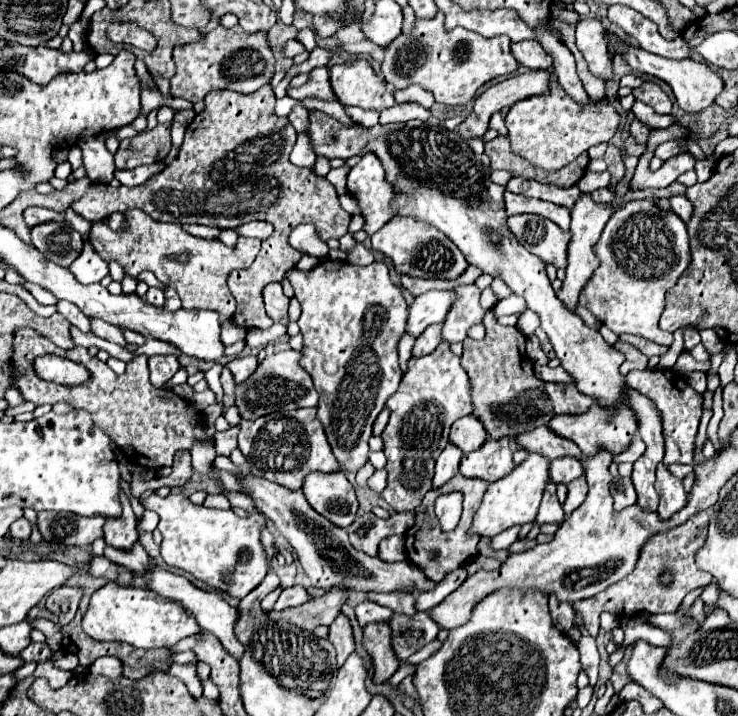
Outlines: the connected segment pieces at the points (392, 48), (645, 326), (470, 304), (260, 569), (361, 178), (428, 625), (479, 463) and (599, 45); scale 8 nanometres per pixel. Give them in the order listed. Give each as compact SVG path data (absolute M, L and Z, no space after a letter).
M438 12L434 18L416 18L408 34L400 34L384 48L384 60L380 66L380 78L394 90L418 84L432 92L436 102L448 106L462 106L470 102L476 90L498 78L510 76L518 68L510 52L510 38L482 38L466 28L444 28L444 14Z
M632 200L618 208L614 216L610 216L600 240L598 240L598 256L600 266L590 278L590 284L580 294L580 304L586 306L604 326L614 330L616 334L636 334L650 342L670 346L672 334L658 328L660 314L664 310L664 294L676 280L682 276L686 266L690 266L690 248L688 234L684 222L674 212L664 212L654 200Z
M476 284L456 286L456 300L442 322L442 342L454 344L466 338L470 326L482 322L484 308L480 306L480 290Z
M150 494L142 506L160 516L162 526L158 524L158 530L164 536L160 554L166 566L180 568L234 598L244 598L266 578L266 552L260 544L260 528L266 524L262 514L252 512L248 518L240 518L234 510L196 506L182 494L168 494L166 498Z
M374 154L362 156L362 160L350 170L348 174L348 192L356 198L362 218L364 218L364 232L372 236L378 232L386 222L398 216L392 210L392 200L396 198L394 186L386 182L384 168Z
M416 612L410 616L394 614L388 624L392 630L392 648L398 660L406 660L410 654L430 644L440 630L426 612Z
M508 438L502 440L486 440L478 452L470 456L462 456L460 460L460 474L468 478L480 478L484 482L496 482L510 474L514 468L512 464L512 448Z
M582 18L576 26L576 44L586 58L590 72L602 80L610 80L612 60L608 58L608 40L602 22L596 18Z

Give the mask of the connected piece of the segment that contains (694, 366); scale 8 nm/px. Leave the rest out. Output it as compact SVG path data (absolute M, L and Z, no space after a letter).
M682 352L678 356L678 362L676 362L674 370L680 372L680 374L690 374L690 372L704 372L704 374L708 374L710 372L710 360L708 362L696 362L690 356L690 352Z

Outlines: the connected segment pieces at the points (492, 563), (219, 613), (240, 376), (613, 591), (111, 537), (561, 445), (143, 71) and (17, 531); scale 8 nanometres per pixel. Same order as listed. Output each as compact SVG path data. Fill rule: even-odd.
M476 556L470 564L466 564L466 570L468 570L468 574L474 574L474 572L478 572L478 570L498 570L500 568L500 560L496 560L496 558L488 558L488 556Z
M154 566L150 570L150 576L146 576L146 580L140 580L140 578L134 578L132 586L142 586L142 588L150 588L152 592L168 598L168 600L174 600L174 602L180 602L182 606L186 606L186 610L190 610L194 614L194 618L198 620L200 628L206 630L206 632L212 632L222 644L224 648L232 654L232 656L242 656L242 644L238 642L238 638L234 636L234 620L238 620L238 614L236 614L236 608L232 608L228 602L224 602L218 594L214 592L206 592L206 590L200 590L196 588L192 582L188 582L184 576L178 576L178 574L172 574L172 572L166 572L164 568L160 566Z
M256 356L234 358L234 360L230 360L230 362L226 364L226 368L228 368L228 370L232 372L232 376L234 376L234 382L242 382L242 380L246 380L246 378L254 372L256 366L258 366Z
M702 510L702 512L692 514L684 524L680 524L680 526L668 530L668 532L658 532L658 534L650 536L648 542L640 550L640 558L638 558L632 574L628 574L620 582L612 584L610 588L606 588L598 596L592 596L590 600L580 600L580 602L572 604L574 610L582 612L584 628L596 638L600 628L600 614L604 610L614 612L618 616L634 616L634 614L640 614L640 612L650 612L650 614L676 612L678 604L684 600L684 596L690 590L702 588L702 586L712 582L712 576L708 572L702 572L694 562L696 552L704 546L706 534L708 534L708 514ZM666 568L672 572L672 584L670 586L658 584L660 574Z
M122 492L122 502L124 502L124 516L120 516L118 520L108 520L108 532L104 532L104 540L108 546L118 548L118 550L130 550L136 540L138 540L138 532L136 532L136 516L130 508L130 502L126 498L126 494Z
M540 426L532 432L520 434L516 442L526 450L526 452L536 452L542 454L550 460L572 456L572 458L581 459L582 452L571 440L562 440L560 436L554 436L546 426Z
M141 59L136 60L135 70L140 82L146 84L146 86L150 88L157 88L152 76L150 76L150 73Z
M20 518L10 526L10 536L16 540L28 540L30 534L32 534L32 524L26 518Z

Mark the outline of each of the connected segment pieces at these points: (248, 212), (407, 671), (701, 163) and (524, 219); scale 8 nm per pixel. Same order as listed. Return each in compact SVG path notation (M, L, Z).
M266 84L262 90L254 94L238 94L230 90L218 90L210 92L210 96L204 98L206 110L202 114L196 114L192 124L186 128L184 144L180 146L180 152L172 164L168 164L162 172L154 174L150 180L136 188L118 186L112 188L110 184L92 183L88 190L80 198L72 202L72 210L78 212L88 222L98 222L110 216L112 212L126 212L126 208L142 208L152 220L158 222L178 222L178 224L204 224L214 228L230 228L240 226L252 220L264 220L274 226L274 232L270 238L262 241L261 250L252 262L252 266L246 272L230 272L228 274L228 286L238 302L238 308L232 316L232 322L238 328L244 330L264 330L270 328L274 322L266 316L264 300L262 300L262 288L271 282L281 283L284 272L294 268L300 260L300 254L288 244L288 234L292 228L296 228L302 222L310 222L316 226L318 236L326 242L330 238L340 238L348 232L350 214L346 214L340 204L334 186L326 180L316 176L308 168L294 166L288 156L292 152L292 146L296 144L296 130L288 122L288 118L274 116L274 94L272 86Z
M400 664L400 668L396 670L396 674L388 680L390 682L390 686L398 686L406 676L412 676L414 674L414 666L410 666L410 664Z
M706 156L704 160L702 158L694 158L696 160L696 174L698 174L698 182L706 182L710 176L712 176L712 170L714 170L714 164L716 164L716 158L714 156Z
M530 214L510 216L508 218L508 228L516 236L516 240L530 254L542 258L542 262L546 262L546 264L554 264L556 268L566 268L566 250L568 250L568 242L570 242L570 232L564 232L554 222L550 222L550 220L542 218L542 216L530 216Z

